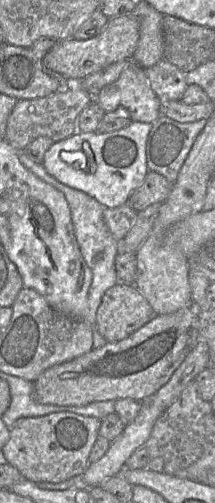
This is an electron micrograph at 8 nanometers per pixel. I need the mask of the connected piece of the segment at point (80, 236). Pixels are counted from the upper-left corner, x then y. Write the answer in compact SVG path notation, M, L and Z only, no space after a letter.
M19 152L18 158L20 163L27 170L32 172L43 182L51 185L56 190L61 192L67 201L74 229L74 235L79 250L84 259L84 262L92 273L92 283L88 291L87 315L82 319L82 321L86 322L91 328L93 337L93 349L101 348L107 343L107 341L99 334L96 329L96 313L105 292L119 282L115 269L115 257L118 254L119 241L117 241L112 236L111 232L104 222L103 212L106 208L86 193L58 182L45 171L42 164L38 164L32 161L25 153Z

